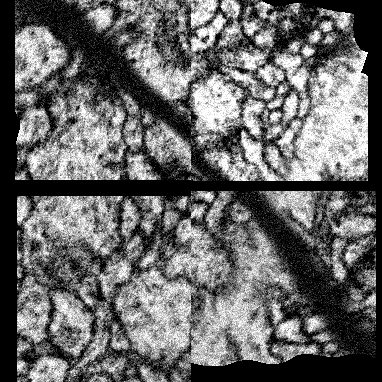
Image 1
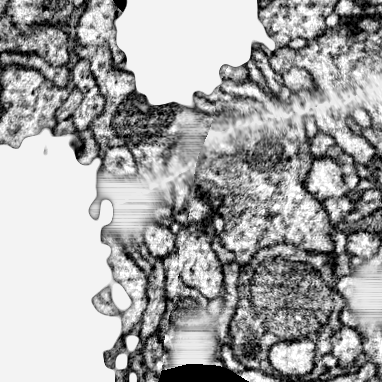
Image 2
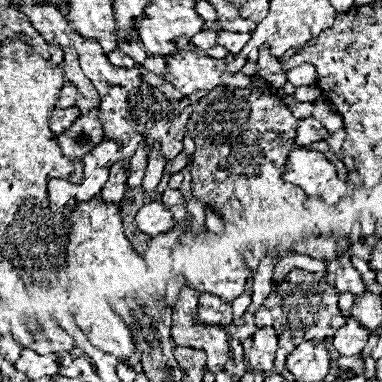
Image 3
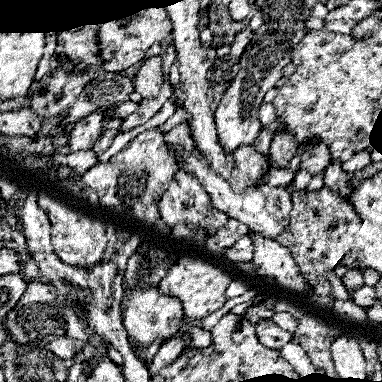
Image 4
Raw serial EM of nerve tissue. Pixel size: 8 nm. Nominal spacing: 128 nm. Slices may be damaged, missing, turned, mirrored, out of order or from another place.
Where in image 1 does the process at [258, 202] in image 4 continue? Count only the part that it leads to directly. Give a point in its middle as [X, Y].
[302, 203]

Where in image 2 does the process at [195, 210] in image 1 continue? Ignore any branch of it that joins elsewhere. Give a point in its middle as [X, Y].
[197, 210]

